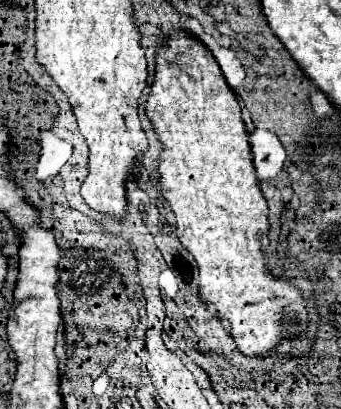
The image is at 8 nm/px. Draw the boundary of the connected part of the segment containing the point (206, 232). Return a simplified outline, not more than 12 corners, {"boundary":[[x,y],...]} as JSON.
{"boundary":[[156,52],[146,116],[178,240],[238,348],[308,330],[216,58]]}

